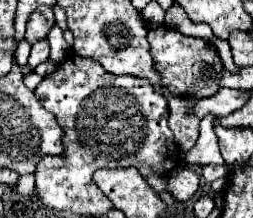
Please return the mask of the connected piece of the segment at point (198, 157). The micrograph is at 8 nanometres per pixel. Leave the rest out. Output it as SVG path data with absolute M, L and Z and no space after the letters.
M204 116L200 122L200 138L198 142L192 146L192 150L188 150L184 154L188 164L196 164L196 166L204 166L204 164L217 164L226 168L226 177L230 172L234 171L234 166L228 166L222 156L220 156L220 148L218 148L218 140L214 136L214 122L215 116Z

